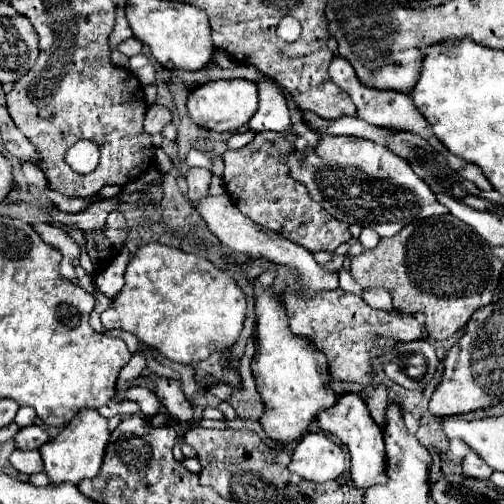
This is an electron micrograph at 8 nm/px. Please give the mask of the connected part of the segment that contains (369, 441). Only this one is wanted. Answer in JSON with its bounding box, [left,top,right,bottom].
[316,393,386,491]

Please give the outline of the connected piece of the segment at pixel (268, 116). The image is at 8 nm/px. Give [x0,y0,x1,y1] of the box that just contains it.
[248,81,292,133]

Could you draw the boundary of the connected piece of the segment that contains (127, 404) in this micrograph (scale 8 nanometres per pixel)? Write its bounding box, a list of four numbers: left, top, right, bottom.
[96,401,140,417]

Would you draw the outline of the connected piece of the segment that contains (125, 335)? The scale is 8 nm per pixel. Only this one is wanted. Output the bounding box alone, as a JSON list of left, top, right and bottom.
[109,329,140,354]

